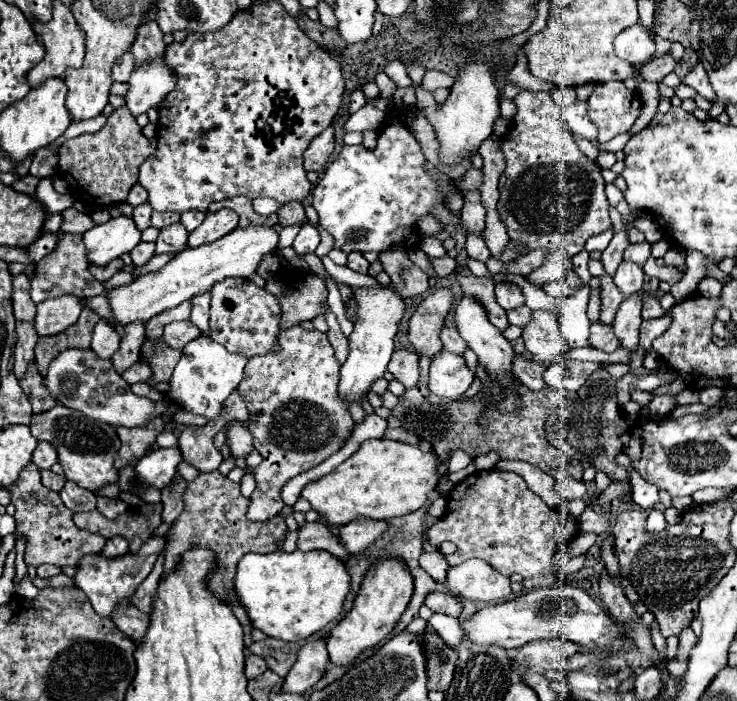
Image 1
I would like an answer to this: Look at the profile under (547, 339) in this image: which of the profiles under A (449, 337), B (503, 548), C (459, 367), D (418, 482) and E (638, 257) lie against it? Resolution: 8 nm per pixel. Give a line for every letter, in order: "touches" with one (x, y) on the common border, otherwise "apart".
A: apart
B: apart
C: apart
D: apart
E: apart

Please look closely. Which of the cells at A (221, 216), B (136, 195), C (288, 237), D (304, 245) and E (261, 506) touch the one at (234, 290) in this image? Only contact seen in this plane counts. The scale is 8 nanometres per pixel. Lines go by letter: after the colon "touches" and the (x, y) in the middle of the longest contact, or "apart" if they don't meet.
A: apart
B: apart
C: apart
D: apart
E: touches (261, 354)

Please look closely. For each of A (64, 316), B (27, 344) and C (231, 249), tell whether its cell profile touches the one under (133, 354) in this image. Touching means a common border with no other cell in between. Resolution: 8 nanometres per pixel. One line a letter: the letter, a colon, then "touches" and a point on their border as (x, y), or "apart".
A: apart
B: apart
C: touches (134, 322)

